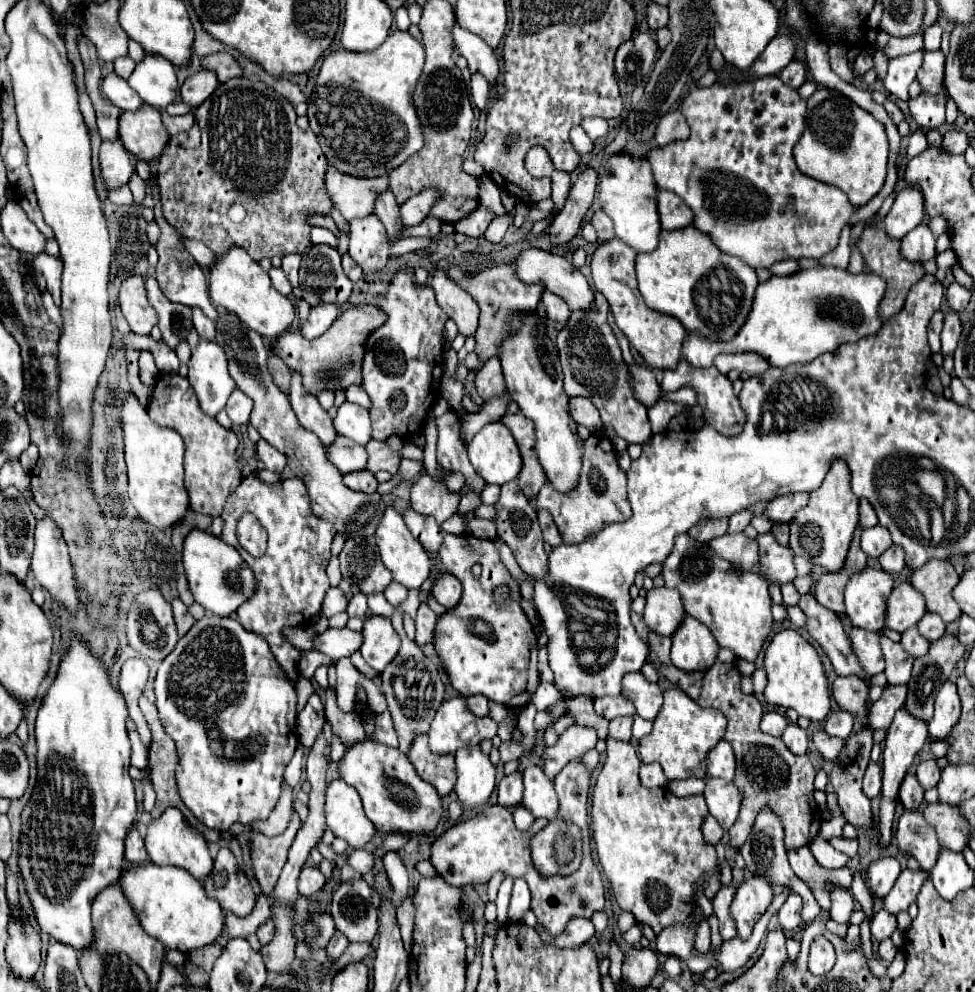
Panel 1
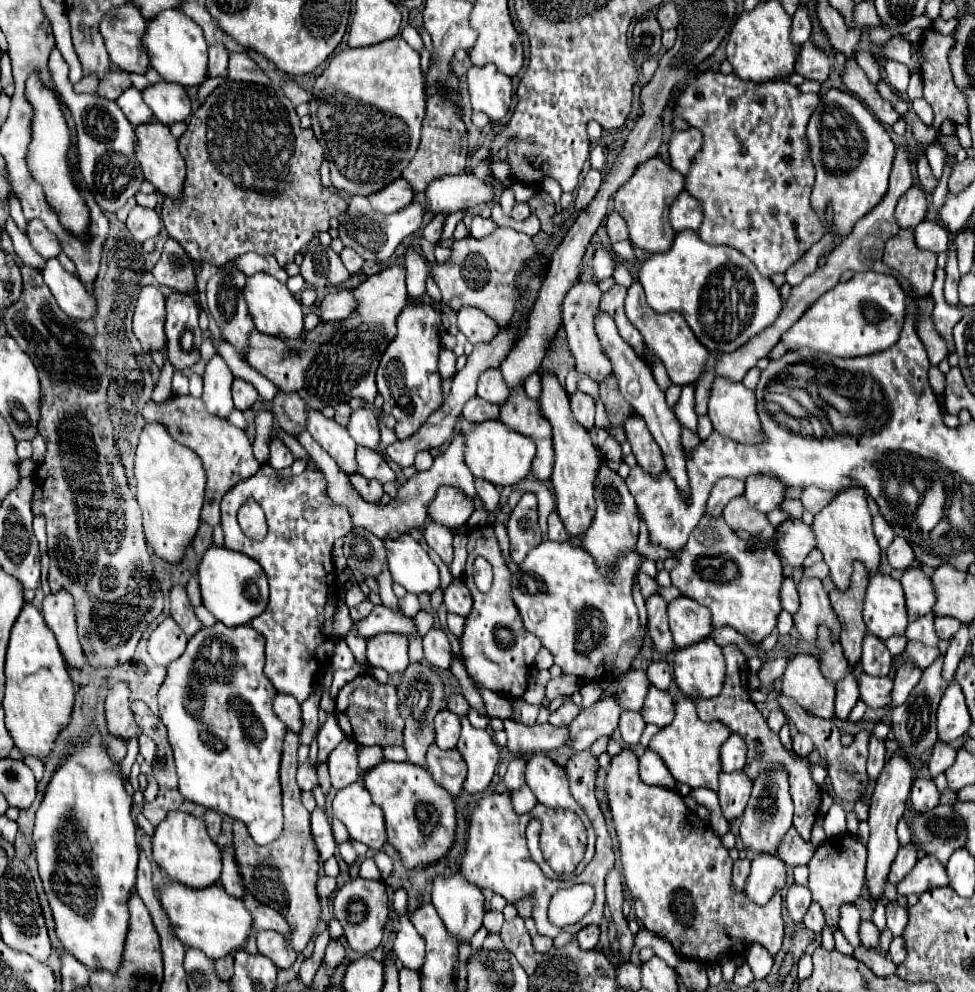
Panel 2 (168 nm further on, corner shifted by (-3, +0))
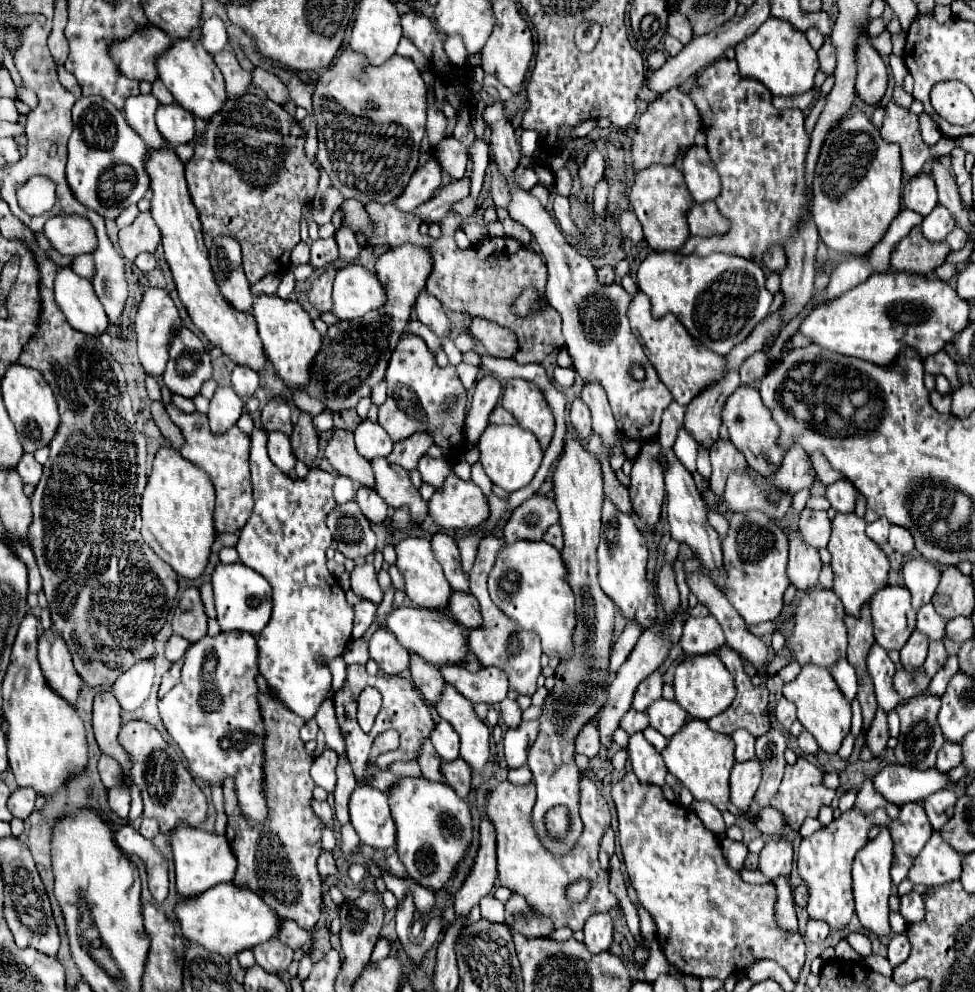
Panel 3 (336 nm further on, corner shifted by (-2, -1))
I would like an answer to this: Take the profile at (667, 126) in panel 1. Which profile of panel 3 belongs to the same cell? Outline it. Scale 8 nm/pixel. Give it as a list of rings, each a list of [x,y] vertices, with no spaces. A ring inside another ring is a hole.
[[[694,144],[682,156],[682,174],[686,186],[696,202],[714,200],[720,192],[720,178],[718,172],[706,152],[704,146]]]

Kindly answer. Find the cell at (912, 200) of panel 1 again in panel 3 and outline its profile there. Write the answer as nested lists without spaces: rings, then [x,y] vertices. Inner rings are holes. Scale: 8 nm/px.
[[[918,174],[912,180],[908,180],[902,190],[902,200],[904,200],[906,208],[920,212],[922,216],[928,216],[934,210],[934,206],[938,204],[936,184],[934,184],[932,176]]]

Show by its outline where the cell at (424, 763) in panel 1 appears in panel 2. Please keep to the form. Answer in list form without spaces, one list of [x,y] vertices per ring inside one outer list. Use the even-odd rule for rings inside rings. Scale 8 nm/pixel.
[[[431,745],[431,751],[427,751],[425,769],[431,773],[435,783],[445,787],[453,797],[461,793],[467,777],[467,765],[457,749],[441,751],[437,745]]]

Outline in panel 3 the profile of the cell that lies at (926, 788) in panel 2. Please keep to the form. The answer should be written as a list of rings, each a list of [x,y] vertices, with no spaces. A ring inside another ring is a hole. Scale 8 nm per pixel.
[[[944,788],[942,792],[934,792],[934,796],[928,796],[922,802],[934,830],[942,828],[946,824],[946,820],[952,816],[954,802],[956,802],[956,796],[954,796],[954,792],[950,788]]]

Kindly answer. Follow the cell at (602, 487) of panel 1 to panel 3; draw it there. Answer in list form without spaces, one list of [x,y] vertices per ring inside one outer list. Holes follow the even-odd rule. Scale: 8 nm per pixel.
[[[604,498],[602,504],[602,536],[596,558],[598,558],[598,580],[608,598],[612,598],[612,602],[622,610],[626,618],[636,618],[644,630],[650,628],[650,624],[658,616],[658,604],[654,584],[646,580],[646,562],[648,562],[646,540],[638,530],[634,518],[622,514],[612,504],[610,498]]]

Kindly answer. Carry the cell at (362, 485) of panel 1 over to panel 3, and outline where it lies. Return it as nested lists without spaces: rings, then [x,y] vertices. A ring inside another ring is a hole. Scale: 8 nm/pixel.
[[[360,486],[358,492],[356,492],[356,502],[358,502],[362,514],[364,514],[370,522],[384,522],[384,520],[386,520],[388,504],[378,496],[378,492],[376,492],[374,488]]]

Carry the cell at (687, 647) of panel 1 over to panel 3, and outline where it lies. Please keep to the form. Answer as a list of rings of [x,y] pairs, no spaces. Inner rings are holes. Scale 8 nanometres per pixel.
[[[716,654],[688,656],[686,660],[682,660],[676,666],[674,690],[676,690],[676,702],[692,718],[708,720],[714,714],[720,714],[728,704],[732,704],[732,700],[734,700],[734,678]]]

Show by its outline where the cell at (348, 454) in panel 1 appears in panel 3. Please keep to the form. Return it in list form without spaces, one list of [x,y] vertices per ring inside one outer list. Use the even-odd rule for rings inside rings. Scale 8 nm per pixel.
[[[386,458],[372,460],[372,470],[376,476],[376,492],[394,508],[408,506],[412,518],[422,524],[428,514],[428,504],[422,500],[420,492],[412,486],[408,472],[404,468],[390,468]]]

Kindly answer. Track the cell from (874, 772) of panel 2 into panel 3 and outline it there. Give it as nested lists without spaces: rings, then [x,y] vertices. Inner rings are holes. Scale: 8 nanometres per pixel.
[[[878,710],[872,726],[866,732],[866,746],[870,748],[874,758],[880,758],[880,754],[886,750],[886,742],[888,742],[888,722],[886,722],[886,712]]]

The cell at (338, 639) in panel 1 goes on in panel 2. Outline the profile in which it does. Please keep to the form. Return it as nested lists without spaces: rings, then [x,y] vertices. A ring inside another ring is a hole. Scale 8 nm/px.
[[[383,605],[375,607],[371,611],[371,615],[359,623],[355,623],[359,635],[363,637],[373,637],[379,633],[399,633],[399,635],[407,635],[407,637],[417,637],[417,627],[413,617],[407,617],[403,613],[397,613],[393,609],[387,609]]]

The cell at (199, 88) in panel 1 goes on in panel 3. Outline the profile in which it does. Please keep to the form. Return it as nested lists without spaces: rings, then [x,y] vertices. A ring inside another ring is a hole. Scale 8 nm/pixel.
[[[210,18],[202,24],[202,38],[200,38],[202,46],[206,48],[208,54],[218,54],[226,48],[226,42],[228,42],[228,36],[226,36],[226,28],[222,24],[220,18]]]

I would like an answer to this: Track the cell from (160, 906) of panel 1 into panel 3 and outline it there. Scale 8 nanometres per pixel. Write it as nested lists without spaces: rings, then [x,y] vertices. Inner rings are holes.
[[[232,882],[218,884],[194,898],[182,898],[174,908],[182,936],[220,956],[234,956],[246,948],[270,940],[278,932],[278,914],[268,908],[254,892],[238,888]]]

